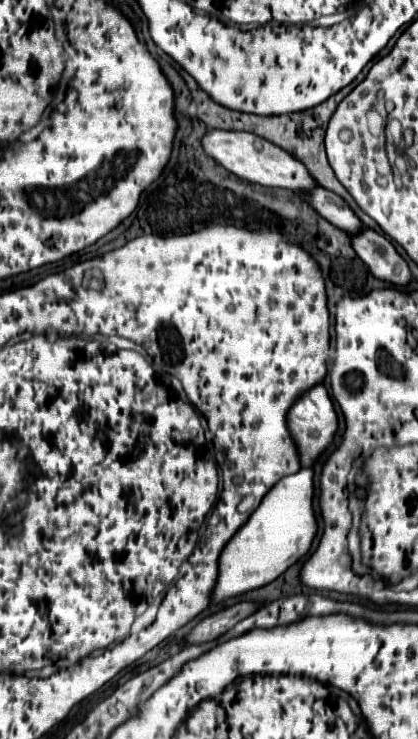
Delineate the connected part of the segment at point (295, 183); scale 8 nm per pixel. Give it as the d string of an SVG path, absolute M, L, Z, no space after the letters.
M207 129L207 133L203 135L201 145L203 145L205 155L213 157L219 165L229 169L229 173L237 175L239 179L259 183L259 185L265 185L265 187L285 187L285 189L291 189L295 193L299 193L301 189L315 187L315 179L307 173L303 163L299 163L295 157L291 157L281 147L269 143L267 139L257 137L255 133Z

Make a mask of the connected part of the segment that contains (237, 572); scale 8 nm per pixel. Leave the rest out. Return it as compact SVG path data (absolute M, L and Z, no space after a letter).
M301 469L283 477L253 511L249 521L225 545L219 561L219 577L209 593L211 603L243 595L275 581L287 567L299 561L311 547L317 523L313 513L313 471Z

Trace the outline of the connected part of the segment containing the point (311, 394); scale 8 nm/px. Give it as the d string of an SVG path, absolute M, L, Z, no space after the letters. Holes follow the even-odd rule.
M321 383L313 385L311 389L307 389L293 403L293 407L287 413L287 429L289 429L291 437L295 439L301 465L303 467L311 467L313 461L317 459L317 455L323 453L331 445L331 439L333 439L333 435L337 431L337 413L333 411L333 403L331 403L331 399L327 395L327 389ZM311 431L315 431L317 437L311 437Z

